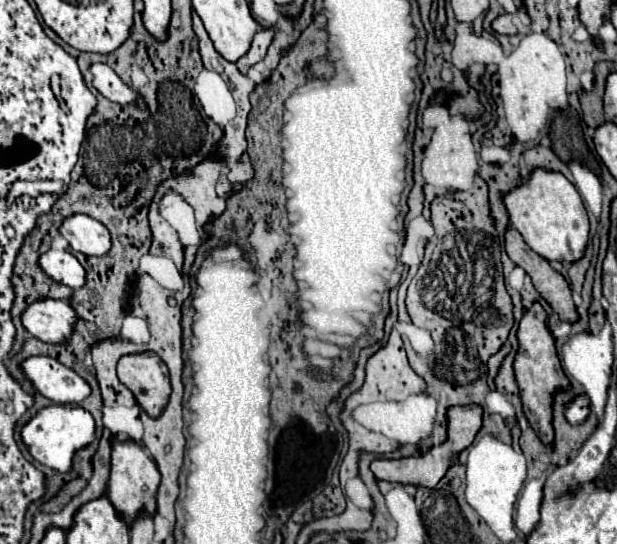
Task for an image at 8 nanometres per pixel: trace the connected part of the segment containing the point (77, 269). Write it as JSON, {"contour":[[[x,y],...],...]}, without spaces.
{"contour":[[[50,250],[40,256],[42,270],[54,278],[56,282],[70,286],[70,288],[82,288],[86,284],[86,270],[84,266],[70,254],[70,252],[58,252]]]}

